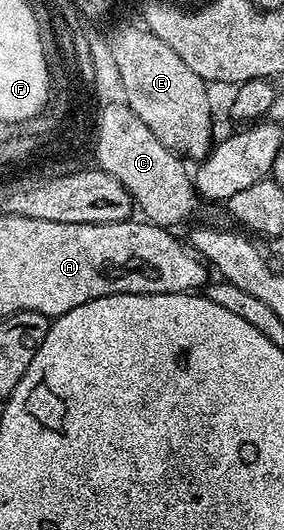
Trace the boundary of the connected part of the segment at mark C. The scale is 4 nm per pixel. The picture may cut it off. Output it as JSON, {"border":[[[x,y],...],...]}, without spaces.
{"border":[[[107,102],[102,114],[102,137],[92,155],[94,159],[98,158],[97,166],[101,170],[116,177],[116,181],[128,189],[135,208],[139,212],[142,210],[146,214],[143,216],[158,227],[175,228],[176,223],[192,218],[200,204],[193,178],[188,171],[186,175],[187,164],[164,146],[156,133],[152,133],[152,129],[148,129],[125,102]]]}

